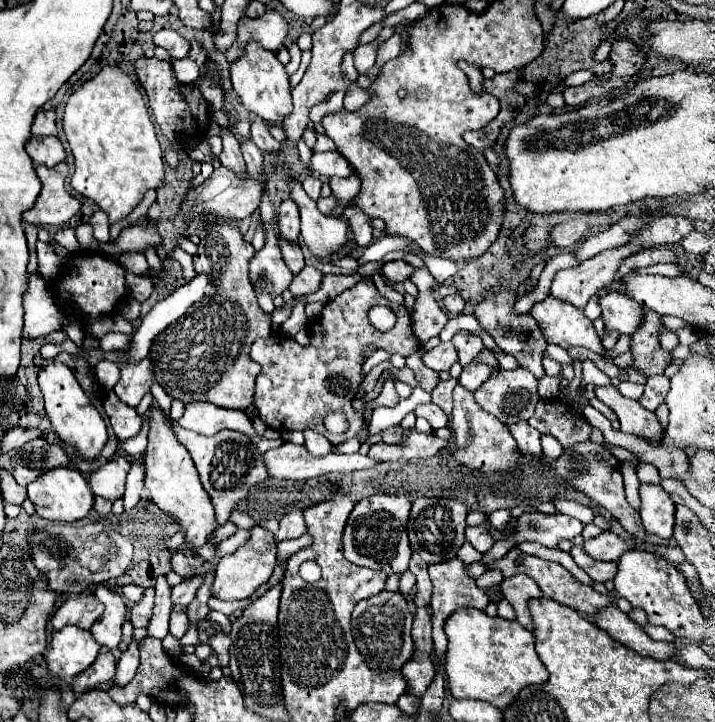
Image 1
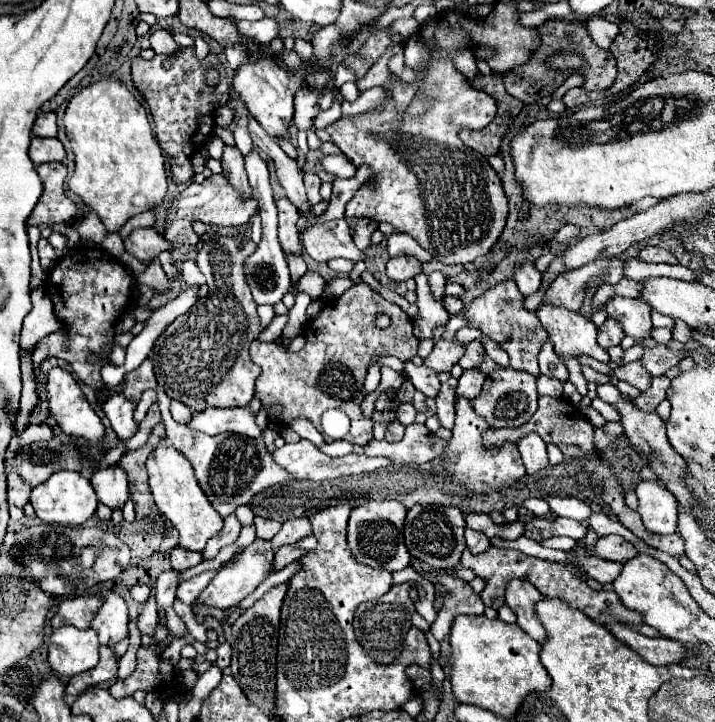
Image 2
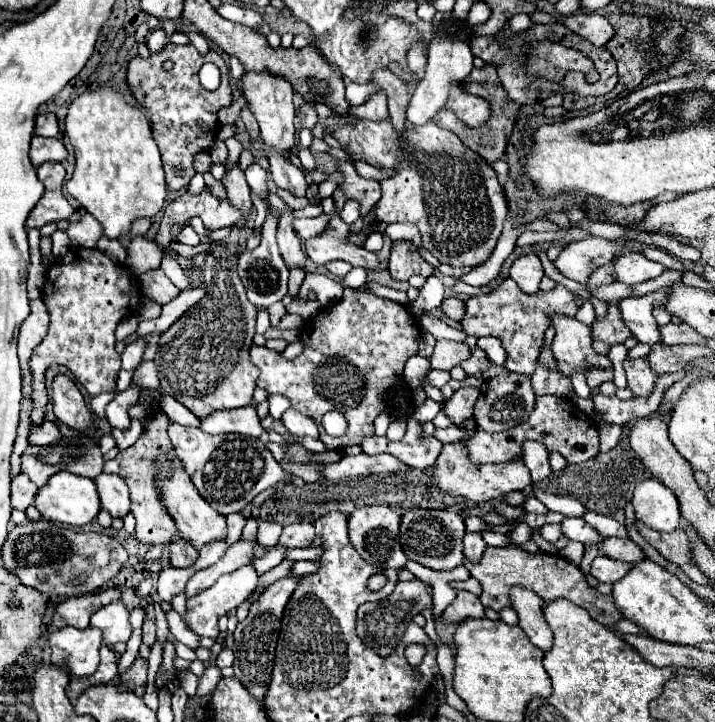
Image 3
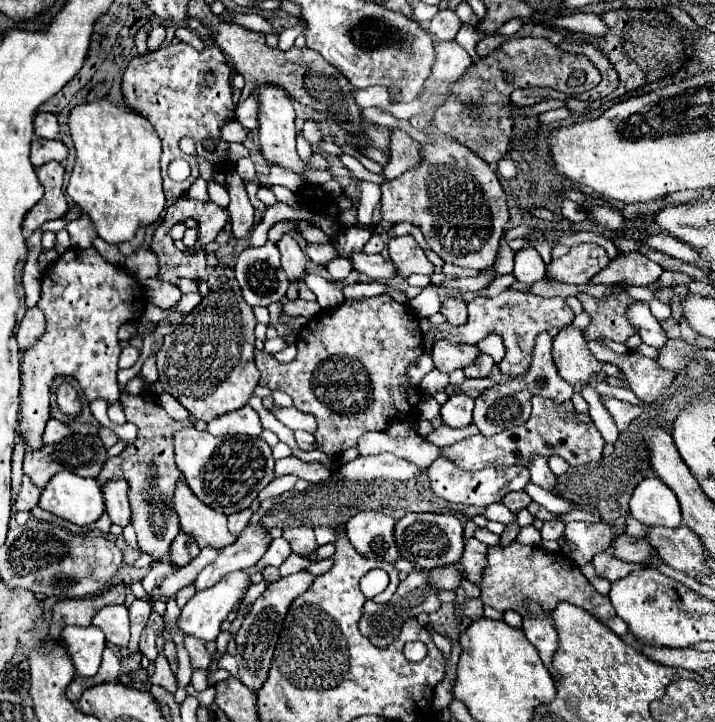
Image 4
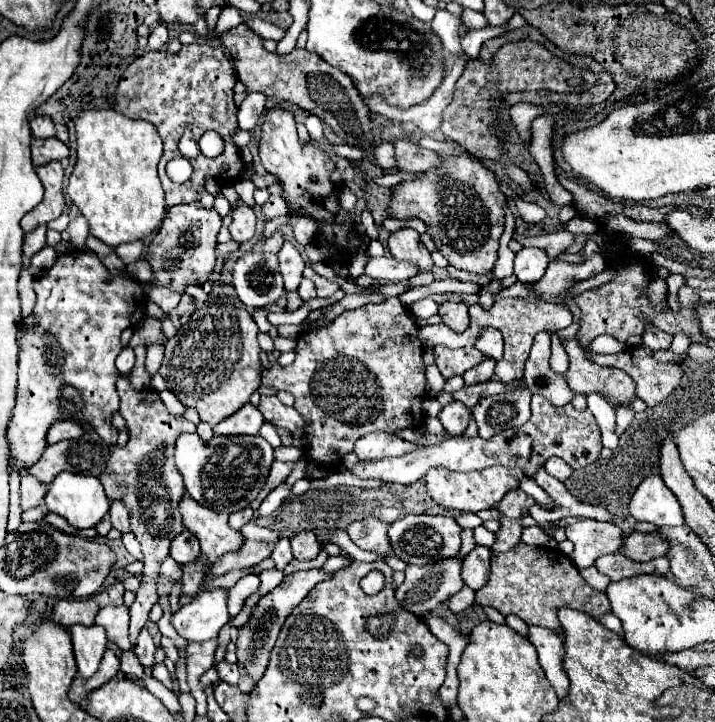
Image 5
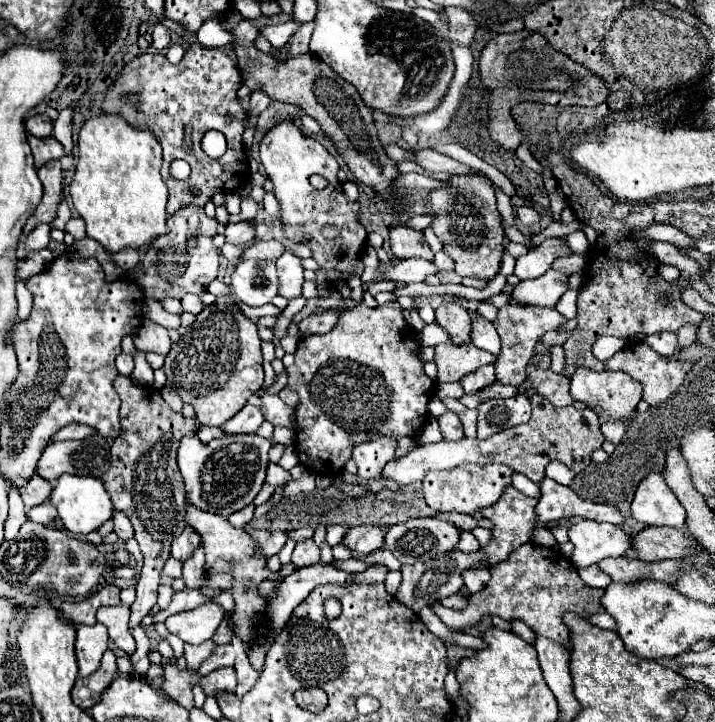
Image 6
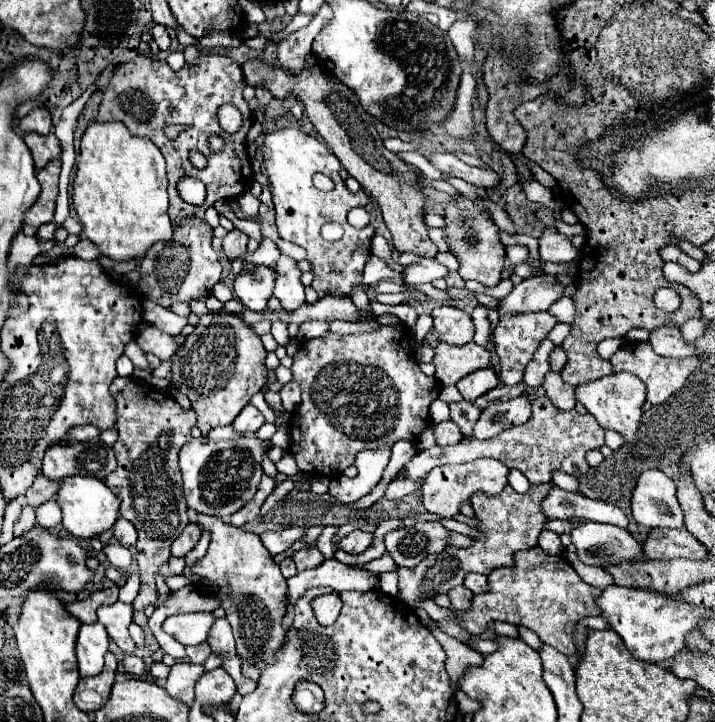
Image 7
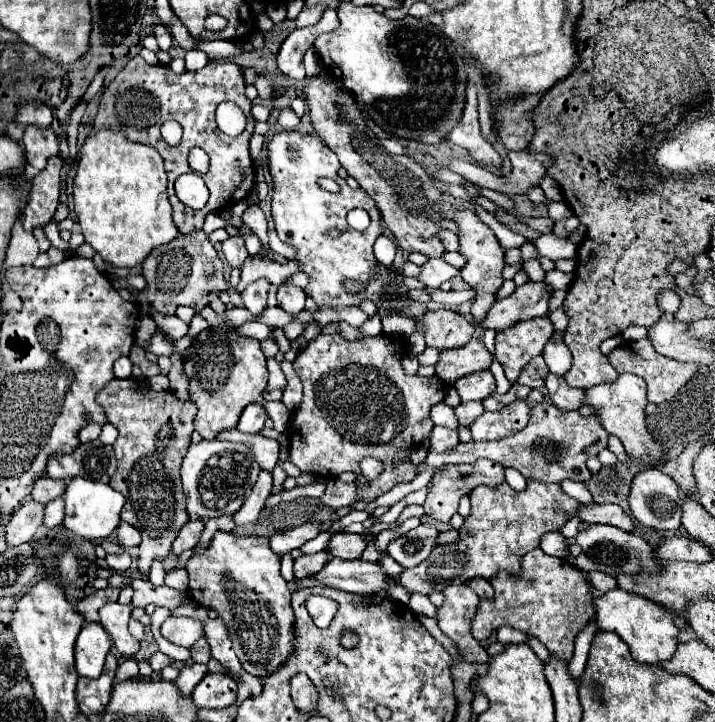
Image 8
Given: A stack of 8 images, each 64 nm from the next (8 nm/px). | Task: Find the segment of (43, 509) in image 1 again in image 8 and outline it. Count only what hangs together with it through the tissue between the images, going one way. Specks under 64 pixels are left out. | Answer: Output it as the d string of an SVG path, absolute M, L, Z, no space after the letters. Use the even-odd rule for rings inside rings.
M76 478L68 480L68 488L64 494L66 500L66 518L64 526L72 530L76 536L86 538L86 540L104 540L108 538L120 524L120 510L126 502L126 498L112 490L108 484L92 482L88 478Z

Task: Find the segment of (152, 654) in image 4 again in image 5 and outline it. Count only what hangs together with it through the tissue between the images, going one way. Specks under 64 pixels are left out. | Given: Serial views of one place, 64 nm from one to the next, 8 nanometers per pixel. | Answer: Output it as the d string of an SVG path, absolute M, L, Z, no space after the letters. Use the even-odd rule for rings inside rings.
M144 628L138 636L138 640L136 640L136 650L134 650L134 654L136 654L138 662L142 664L142 668L152 668L154 666L154 650L156 650L154 640L148 634L148 630Z

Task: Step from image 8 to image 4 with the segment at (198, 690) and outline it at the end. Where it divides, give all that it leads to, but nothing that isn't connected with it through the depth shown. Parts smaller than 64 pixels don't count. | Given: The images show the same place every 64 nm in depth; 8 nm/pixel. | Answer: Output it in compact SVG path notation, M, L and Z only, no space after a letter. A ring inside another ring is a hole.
M224 654L220 660L218 660L218 664L216 664L218 668L224 668L224 670L228 670L230 672L230 676L232 678L238 678L238 668L236 668L236 660L230 656L230 654Z

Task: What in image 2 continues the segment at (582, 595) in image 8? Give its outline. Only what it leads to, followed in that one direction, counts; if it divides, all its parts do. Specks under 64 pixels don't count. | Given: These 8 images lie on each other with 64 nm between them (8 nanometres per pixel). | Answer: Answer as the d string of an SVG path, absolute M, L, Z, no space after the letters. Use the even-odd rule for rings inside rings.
M490 546L486 552L482 552L478 556L472 556L468 550L464 550L460 564L464 568L474 570L474 574L486 582L486 588L482 590L480 596L482 596L482 602L494 610L498 610L504 604L504 590L506 590L508 582L514 578L520 578L520 580L526 580L532 586L536 586L536 590L542 592L544 598L560 598L560 600L568 602L570 606L588 614L598 624L614 624L614 622L642 624L642 616L632 610L624 610L624 606L620 604L620 598L614 592L592 590L578 574L574 574L568 566L564 566L560 562L548 562L548 560L532 558L518 550L500 550L496 546Z

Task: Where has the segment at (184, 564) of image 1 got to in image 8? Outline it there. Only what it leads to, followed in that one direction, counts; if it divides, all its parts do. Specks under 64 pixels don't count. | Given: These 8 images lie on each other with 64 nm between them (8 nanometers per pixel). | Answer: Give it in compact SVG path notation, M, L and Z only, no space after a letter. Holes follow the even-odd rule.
M190 520L188 524L184 524L172 544L172 552L174 554L182 554L184 550L190 550L198 544L200 534L204 530L204 520Z

